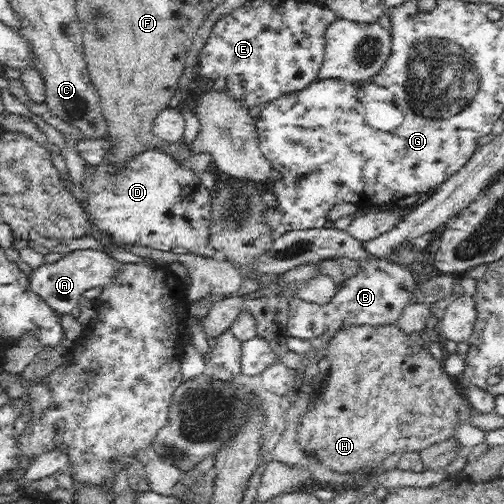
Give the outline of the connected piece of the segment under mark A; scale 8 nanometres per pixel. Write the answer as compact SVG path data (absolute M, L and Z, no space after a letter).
M95 249L74 250L57 262L44 263L29 273L31 291L42 297L47 305L60 315L67 315L79 306L90 288L108 285L121 263L115 262L106 252Z

